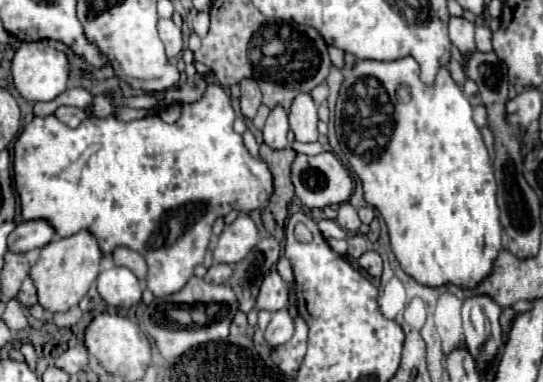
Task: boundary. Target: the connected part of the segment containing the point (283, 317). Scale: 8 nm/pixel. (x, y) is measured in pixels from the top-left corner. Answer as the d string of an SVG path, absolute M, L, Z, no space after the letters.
M284 308L272 316L272 320L264 332L264 338L266 338L268 346L278 346L278 344L288 342L292 334L294 334L294 320L290 318L288 310Z

